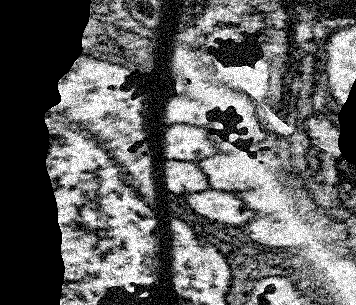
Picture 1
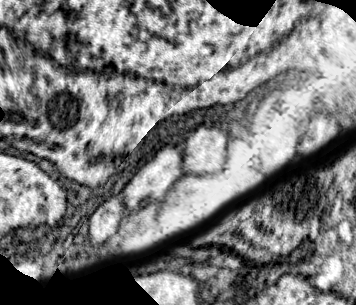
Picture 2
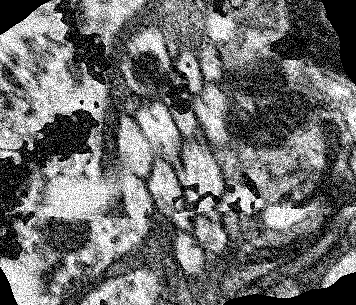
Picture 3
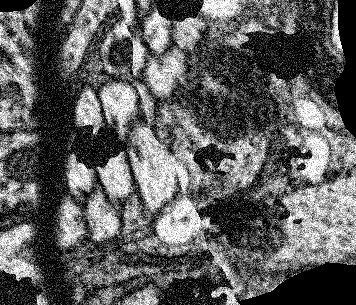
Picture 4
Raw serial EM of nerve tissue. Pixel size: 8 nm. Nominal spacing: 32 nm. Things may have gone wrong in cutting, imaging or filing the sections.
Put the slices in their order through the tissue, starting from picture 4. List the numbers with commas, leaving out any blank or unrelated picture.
4, 1, 3, 2

